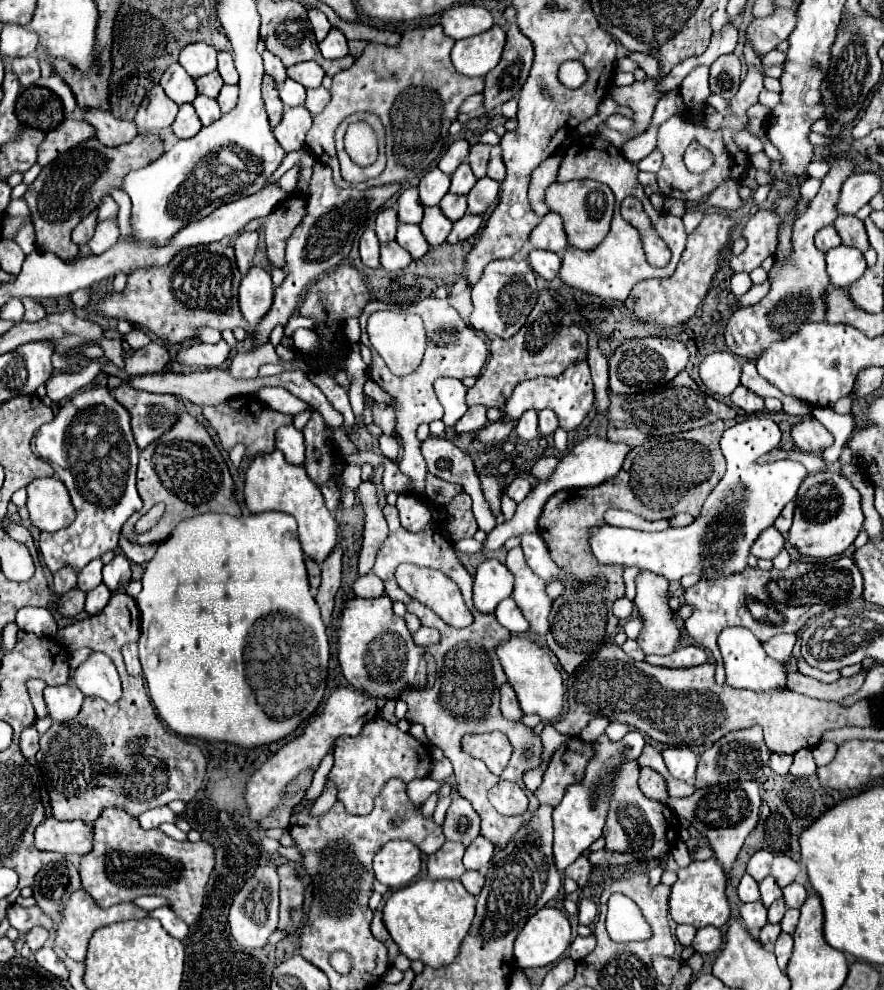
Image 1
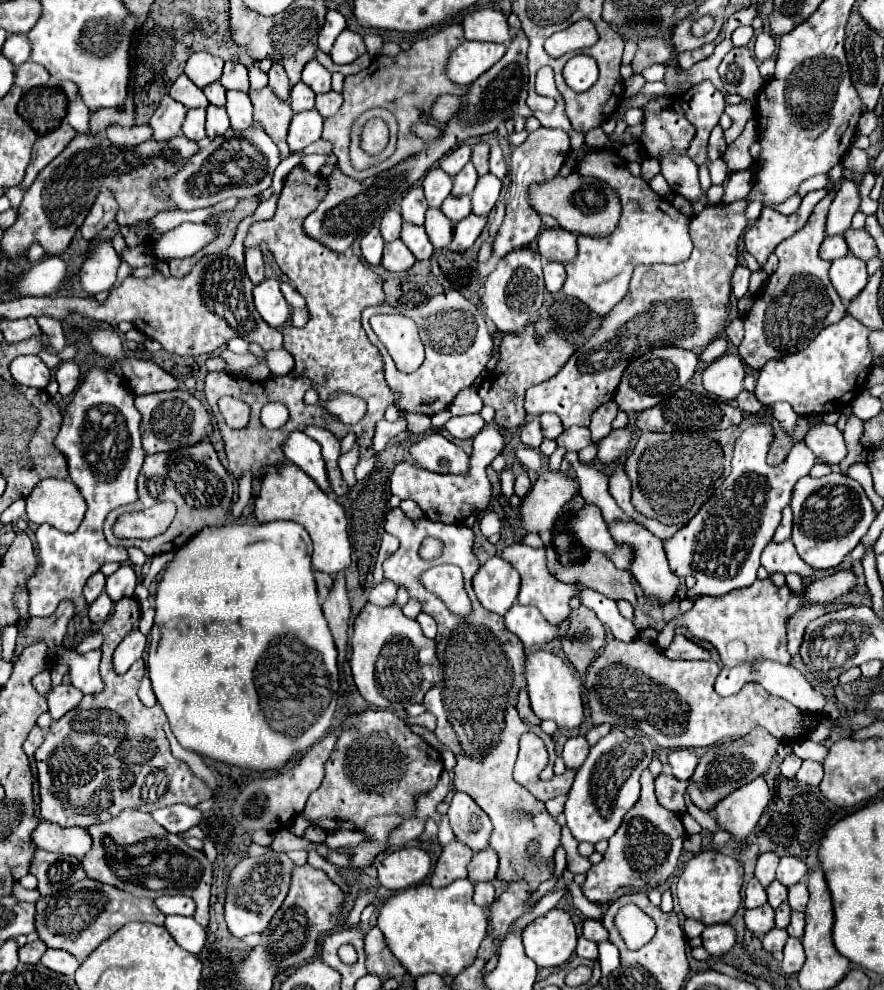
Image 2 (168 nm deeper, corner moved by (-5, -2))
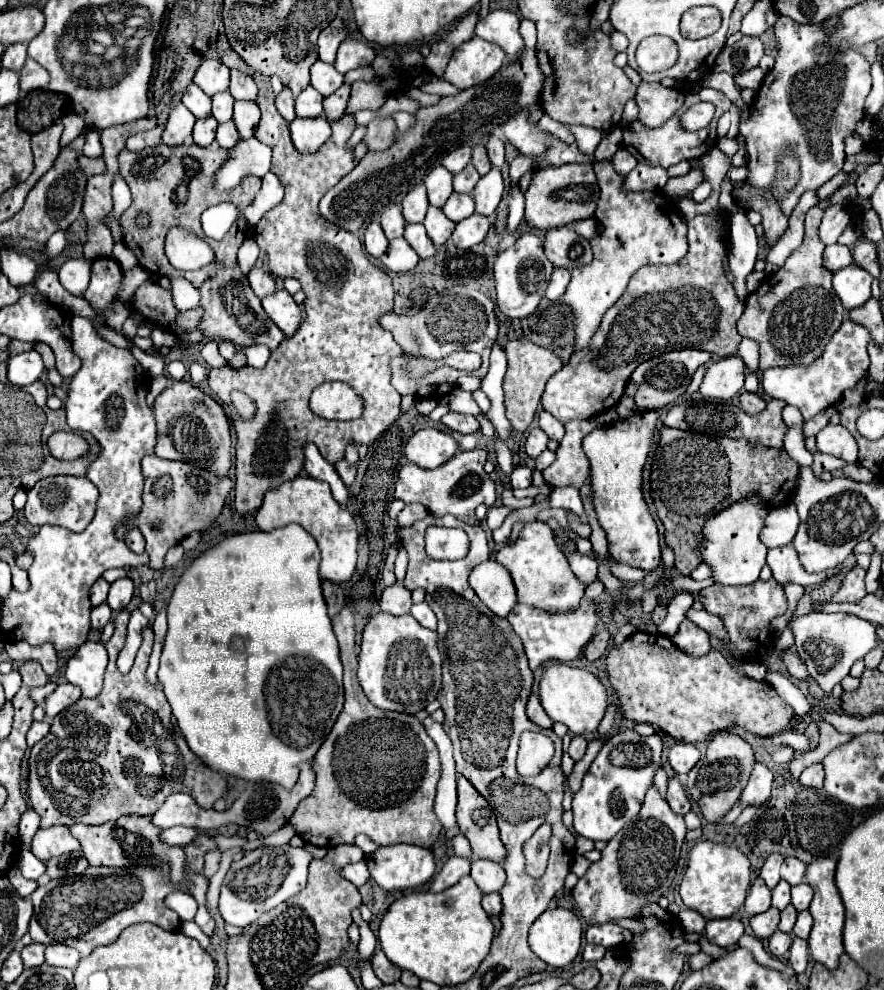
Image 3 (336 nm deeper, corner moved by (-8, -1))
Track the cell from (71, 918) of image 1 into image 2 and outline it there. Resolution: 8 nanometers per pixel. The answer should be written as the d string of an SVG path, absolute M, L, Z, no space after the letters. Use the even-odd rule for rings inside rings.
M82 879L72 887L40 897L36 901L36 933L48 945L56 949L64 949L76 955L80 961L86 959L104 939L116 933L130 921L148 921L154 925L164 925L164 913L156 909L152 899L134 897L122 889L112 885L98 883L94 879Z

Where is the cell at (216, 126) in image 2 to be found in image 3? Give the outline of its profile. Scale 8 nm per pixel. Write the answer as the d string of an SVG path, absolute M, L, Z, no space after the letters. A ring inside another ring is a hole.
M233 120L223 122L223 124L217 126L217 142L219 142L221 148L227 148L229 150L229 148L235 146L237 140L239 140L239 132L237 132Z

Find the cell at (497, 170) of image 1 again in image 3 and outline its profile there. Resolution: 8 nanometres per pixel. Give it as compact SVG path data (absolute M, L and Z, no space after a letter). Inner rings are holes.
M491 136L489 144L487 144L487 152L489 152L489 160L495 168L501 168L505 162L505 146L503 140L499 140L497 136Z

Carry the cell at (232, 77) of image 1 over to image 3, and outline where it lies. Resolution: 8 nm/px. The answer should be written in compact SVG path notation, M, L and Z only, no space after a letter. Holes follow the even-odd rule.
M231 70L231 86L229 92L235 100L255 100L257 96L257 84L255 80L241 72L241 70Z

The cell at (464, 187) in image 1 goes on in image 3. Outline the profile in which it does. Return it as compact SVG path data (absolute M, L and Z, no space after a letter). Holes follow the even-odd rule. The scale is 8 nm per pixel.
M469 164L463 172L459 172L459 174L453 176L453 188L455 188L455 192L467 192L467 194L471 194L479 178L481 178L481 176L479 176L479 172L475 170L475 166Z

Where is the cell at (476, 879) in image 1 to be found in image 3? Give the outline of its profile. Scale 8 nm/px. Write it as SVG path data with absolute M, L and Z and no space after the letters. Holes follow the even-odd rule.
M491 892L491 894L485 894L483 896L483 910L489 914L489 916L497 916L501 912L501 896L497 892Z

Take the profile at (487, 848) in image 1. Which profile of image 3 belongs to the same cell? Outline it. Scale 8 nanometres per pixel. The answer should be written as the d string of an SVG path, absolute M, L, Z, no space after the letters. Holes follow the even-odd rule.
M479 860L471 862L471 878L479 886L481 892L499 892L505 884L505 870L499 862L493 860Z

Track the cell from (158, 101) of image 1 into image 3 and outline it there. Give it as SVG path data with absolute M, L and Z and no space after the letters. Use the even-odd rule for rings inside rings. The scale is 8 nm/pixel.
M177 104L165 124L165 132L163 132L163 142L167 146L177 146L177 144L185 144L191 140L191 128L195 124L195 116L183 106Z

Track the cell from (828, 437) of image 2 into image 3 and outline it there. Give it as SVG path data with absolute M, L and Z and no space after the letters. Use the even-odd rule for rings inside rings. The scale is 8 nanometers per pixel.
M827 424L817 434L817 450L847 462L857 462L857 442L843 426Z

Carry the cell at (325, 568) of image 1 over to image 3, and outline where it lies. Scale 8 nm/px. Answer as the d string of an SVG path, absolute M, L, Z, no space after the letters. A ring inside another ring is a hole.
M349 606L333 618L333 632L339 640L345 668L345 706L331 734L315 754L315 790L299 804L289 822L305 842L323 848L353 844L357 834L367 834L379 846L405 842L429 848L443 830L433 812L441 776L437 746L415 716L397 712L387 714L375 708L363 694L357 680L355 626ZM395 778L405 778L405 796L395 796L395 788L399 786Z

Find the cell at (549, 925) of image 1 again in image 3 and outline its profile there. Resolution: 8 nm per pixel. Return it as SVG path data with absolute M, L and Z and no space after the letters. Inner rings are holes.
M567 908L545 910L529 930L529 946L551 968L563 968L575 960L581 946L581 922Z

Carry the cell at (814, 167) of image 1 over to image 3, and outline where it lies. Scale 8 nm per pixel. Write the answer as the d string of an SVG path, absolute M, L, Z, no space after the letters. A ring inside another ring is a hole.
M831 204L825 210L823 222L819 226L819 238L823 244L835 244L837 238L843 234L843 230L851 222L851 208L843 204Z

